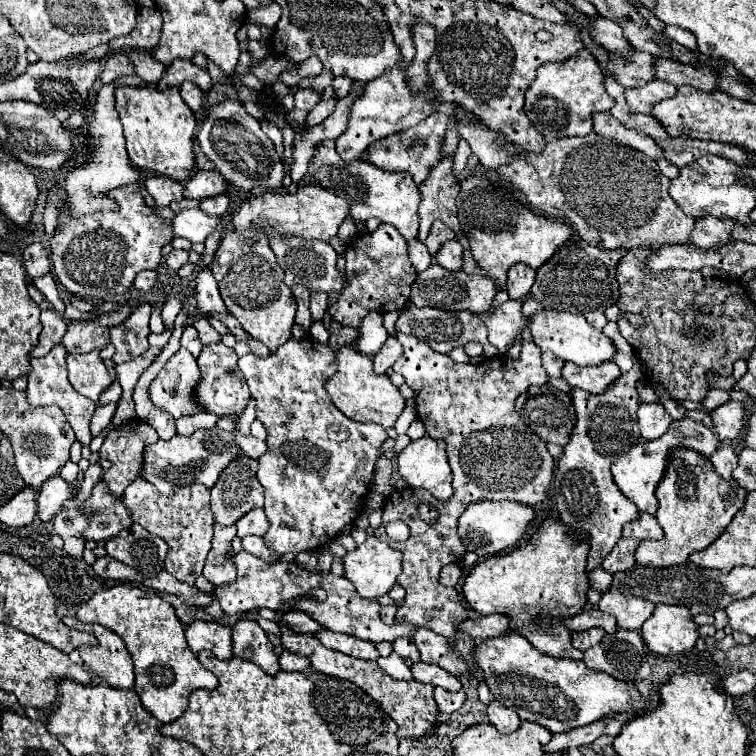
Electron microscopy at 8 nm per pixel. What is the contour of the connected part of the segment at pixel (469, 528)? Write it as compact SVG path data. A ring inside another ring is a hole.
M479 500L469 504L469 508L461 514L459 518L459 538L463 540L463 546L483 558L487 556L495 556L499 552L503 552L505 548L515 546L517 542L523 540L527 526L533 524L533 520L537 518L535 508L529 504L521 504L521 502L513 502L513 500L501 500L501 502L493 502L493 500Z

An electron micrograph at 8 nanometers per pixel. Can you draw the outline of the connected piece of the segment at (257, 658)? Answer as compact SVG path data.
M239 620L233 626L233 656L257 664L269 676L279 672L279 656L255 620Z

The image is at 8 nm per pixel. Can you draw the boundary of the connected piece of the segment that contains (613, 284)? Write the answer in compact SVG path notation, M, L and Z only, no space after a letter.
M573 236L555 256L551 256L539 270L537 270L537 280L531 288L531 298L541 302L545 308L553 310L567 310L567 312L579 312L585 314L587 310L595 308L607 308L617 302L619 290L617 290L617 280L615 280L615 266L619 258L627 250L601 250L585 240Z

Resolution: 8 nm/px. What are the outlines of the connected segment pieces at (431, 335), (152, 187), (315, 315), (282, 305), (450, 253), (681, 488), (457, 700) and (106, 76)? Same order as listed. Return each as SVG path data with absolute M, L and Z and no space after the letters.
M407 304L397 320L397 330L415 336L417 340L427 342L433 350L447 354L449 350L457 346L465 346L467 342L481 342L485 346L485 356L499 354L489 342L487 342L487 326L481 316L475 316L469 310L449 312L449 310L437 310L437 308L415 308L413 304Z
M151 176L151 178L147 178L145 188L153 196L153 200L155 200L155 204L159 208L169 206L169 202L173 202L173 200L183 198L183 186L177 180L171 180L167 176Z
M323 292L311 294L311 304L309 304L309 308L311 308L311 322L323 320L325 310L327 310L327 294L323 294Z
M227 232L215 254L211 272L219 282L227 310L255 340L263 342L271 352L275 352L291 338L295 298L283 282L283 270L279 268L267 240L257 240L253 246L249 246L243 244L243 236L239 236L239 232Z
M449 240L437 252L435 262L443 264L443 268L447 268L447 270L461 270L461 266L463 266L463 252L465 252L465 248L457 240Z
M675 450L669 458L667 476L657 488L659 510L655 518L665 536L657 542L639 542L635 564L649 568L669 568L687 562L695 550L705 550L711 542L717 540L717 536L721 536L731 518L741 510L745 494L747 490L739 488L735 480L719 478L715 468L709 464L709 458L693 450Z
M435 688L433 690L433 696L435 696L437 710L441 714L453 714L465 702L465 692L463 690L459 690L459 692L447 692L443 688Z
M113 52L109 58L107 58L107 62L105 62L105 66L103 66L103 72L101 72L101 82L103 84L111 84L113 80L117 80L117 78L121 78L121 76L129 76L129 74L133 74L135 70L131 68L131 62L127 60L127 54L125 52Z

